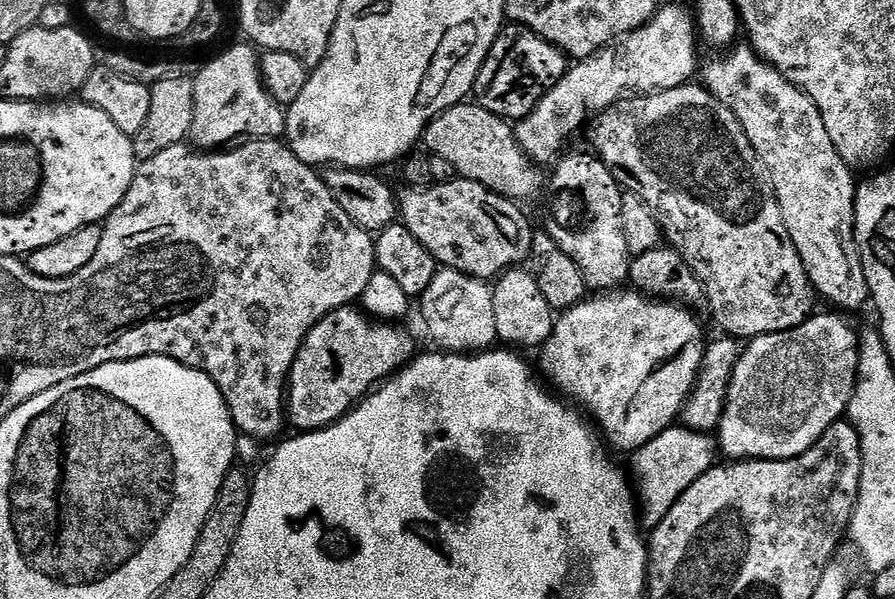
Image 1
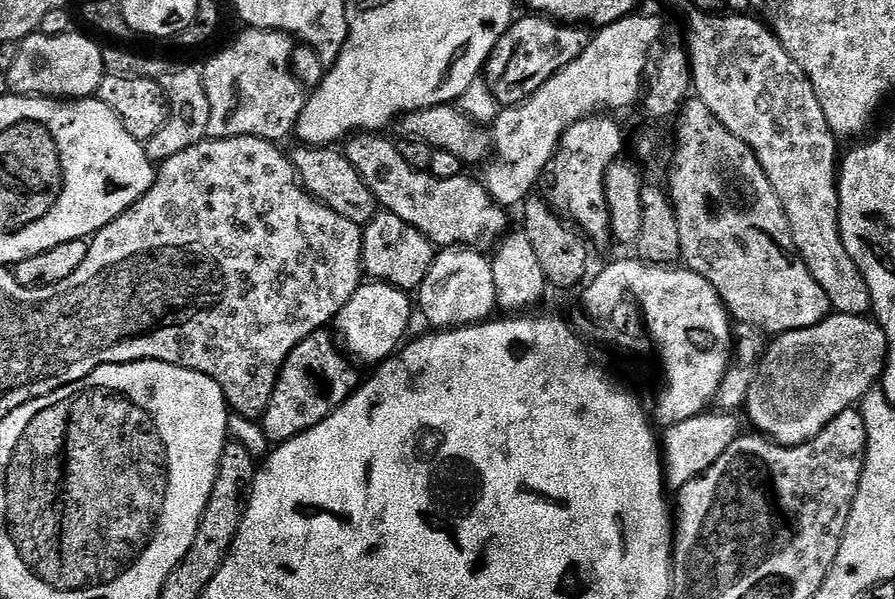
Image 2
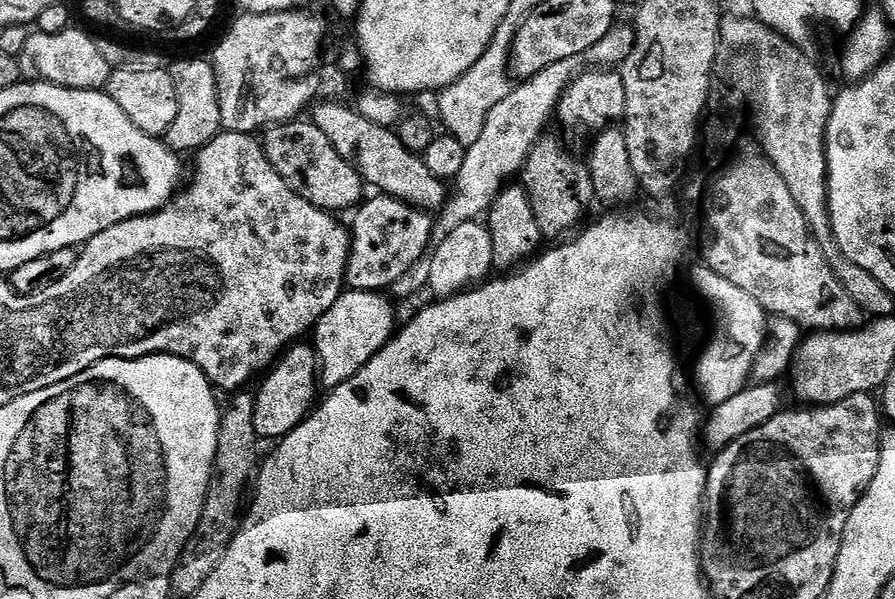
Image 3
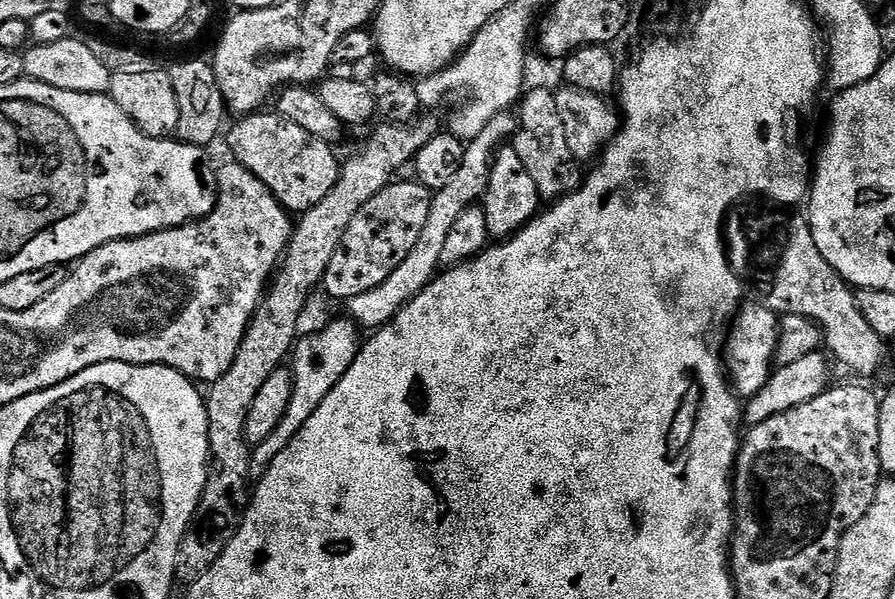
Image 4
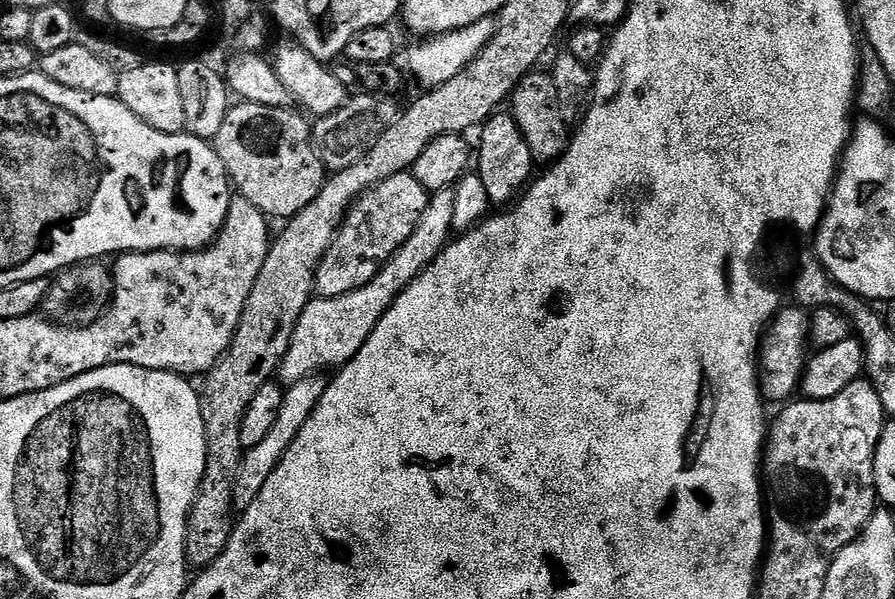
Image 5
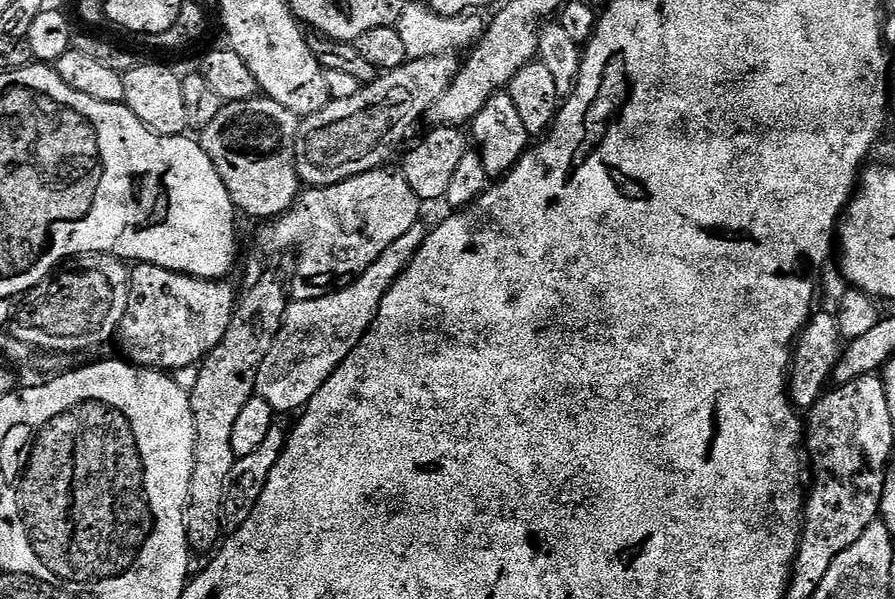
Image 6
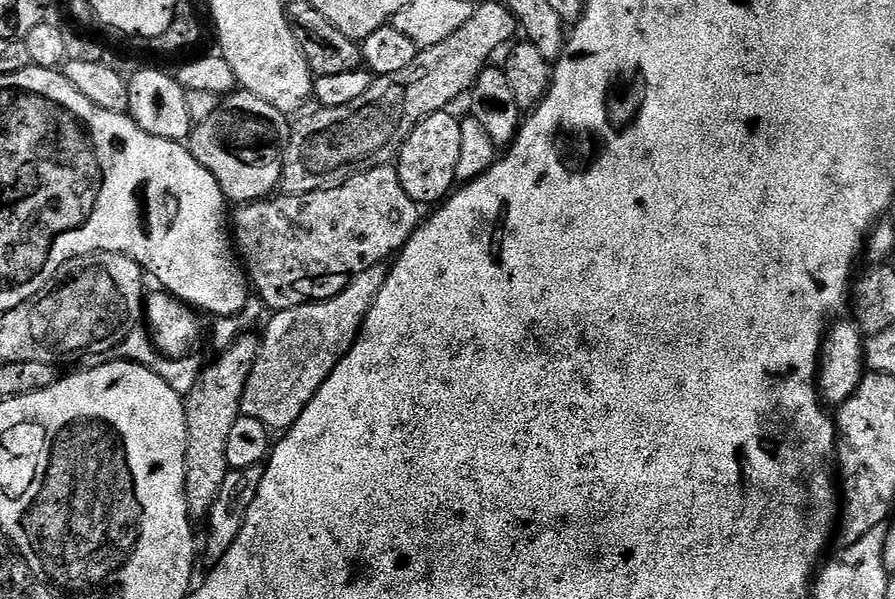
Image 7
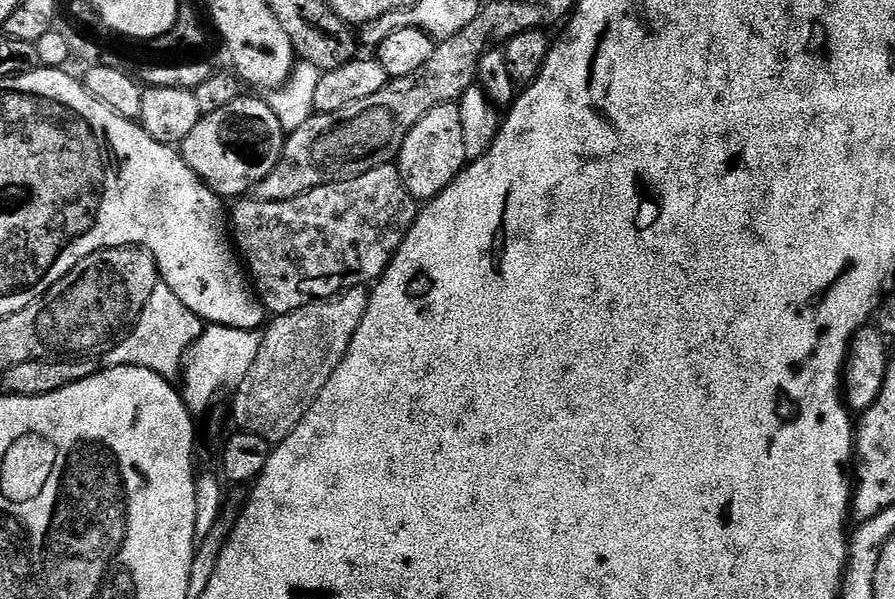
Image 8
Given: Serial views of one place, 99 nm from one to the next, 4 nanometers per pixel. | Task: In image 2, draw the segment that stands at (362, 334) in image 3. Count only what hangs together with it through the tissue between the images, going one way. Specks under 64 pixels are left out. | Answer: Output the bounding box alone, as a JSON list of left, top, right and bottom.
[334,283,414,366]

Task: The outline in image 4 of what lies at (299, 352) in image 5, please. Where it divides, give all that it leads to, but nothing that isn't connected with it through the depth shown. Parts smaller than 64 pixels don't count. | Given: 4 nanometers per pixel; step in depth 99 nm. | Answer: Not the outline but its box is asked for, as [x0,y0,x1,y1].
[347,111,517,330]

